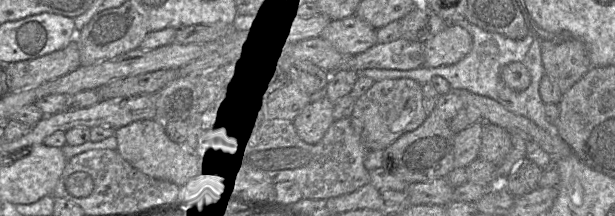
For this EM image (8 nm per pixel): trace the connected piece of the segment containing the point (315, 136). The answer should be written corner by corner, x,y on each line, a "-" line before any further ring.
327,96
310,103
292,121
298,136
308,144
318,143
335,121
333,104

